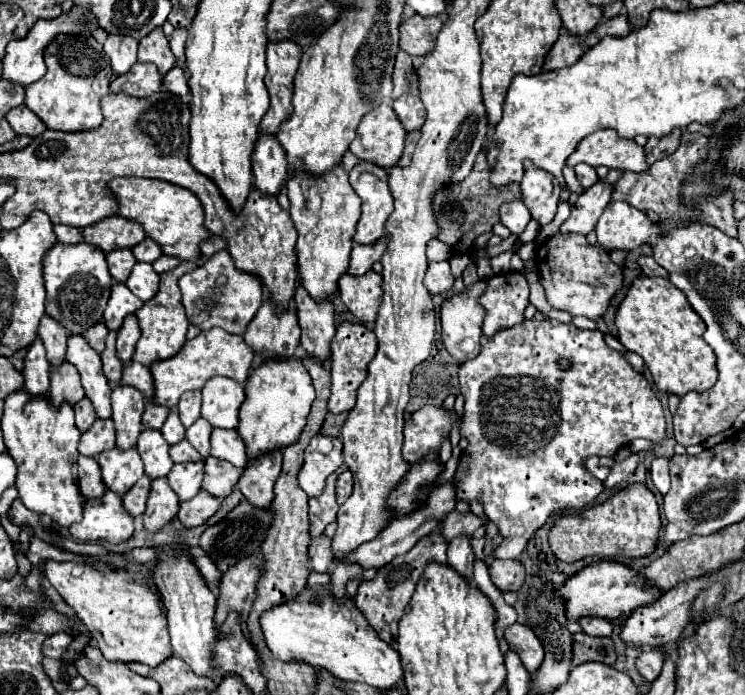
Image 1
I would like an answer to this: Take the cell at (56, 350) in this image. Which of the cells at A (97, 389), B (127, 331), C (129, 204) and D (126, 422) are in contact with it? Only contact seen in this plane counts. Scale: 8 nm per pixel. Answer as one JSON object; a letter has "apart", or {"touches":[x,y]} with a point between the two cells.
{"A":{"touches":[65,347]},"B":"apart","C":"apart","D":"apart"}

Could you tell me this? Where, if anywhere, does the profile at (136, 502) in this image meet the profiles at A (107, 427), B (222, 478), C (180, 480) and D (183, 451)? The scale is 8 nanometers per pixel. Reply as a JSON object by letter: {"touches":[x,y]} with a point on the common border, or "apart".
{"A":"apart","B":"apart","C":"apart","D":"apart"}

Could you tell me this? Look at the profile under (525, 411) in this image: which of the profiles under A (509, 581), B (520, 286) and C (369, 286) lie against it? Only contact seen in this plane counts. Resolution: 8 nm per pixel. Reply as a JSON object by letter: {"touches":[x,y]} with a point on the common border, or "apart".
{"A":{"touches":[507,559]},"B":{"touches":[503,328]},"C":"apart"}

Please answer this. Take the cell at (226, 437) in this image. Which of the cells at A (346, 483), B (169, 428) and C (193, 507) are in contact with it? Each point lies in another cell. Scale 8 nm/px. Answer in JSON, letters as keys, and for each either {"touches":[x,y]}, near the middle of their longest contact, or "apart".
{"A":"apart","B":"apart","C":"apart"}

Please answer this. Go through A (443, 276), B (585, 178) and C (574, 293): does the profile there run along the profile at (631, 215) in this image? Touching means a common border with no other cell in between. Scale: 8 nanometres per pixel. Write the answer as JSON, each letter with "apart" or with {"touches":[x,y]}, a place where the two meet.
{"A":"apart","B":"apart","C":{"touches":[603,247]}}

